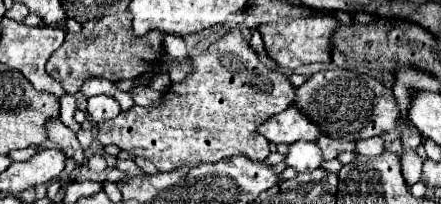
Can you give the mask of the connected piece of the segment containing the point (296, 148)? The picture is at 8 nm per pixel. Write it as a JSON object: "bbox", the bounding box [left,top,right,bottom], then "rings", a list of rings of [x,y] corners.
{"bbox":[286,141,322,171],"rings":[[[296,141],[290,145],[286,165],[298,171],[314,171],[322,163],[322,149],[316,141]]]}

